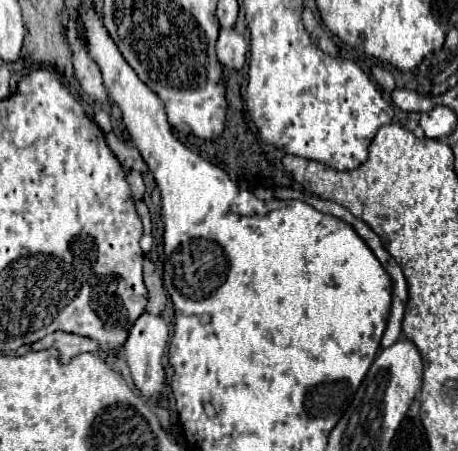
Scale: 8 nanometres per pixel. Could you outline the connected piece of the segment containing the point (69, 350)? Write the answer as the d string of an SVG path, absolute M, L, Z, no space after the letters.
M55 331L55 333L47 335L45 339L31 345L33 351L51 349L51 347L55 347L59 351L59 361L63 361L63 365L67 361L71 361L71 357L75 357L75 355L97 351L95 341L91 341L87 337L81 337L81 335L73 335L73 333L63 333L63 331Z

